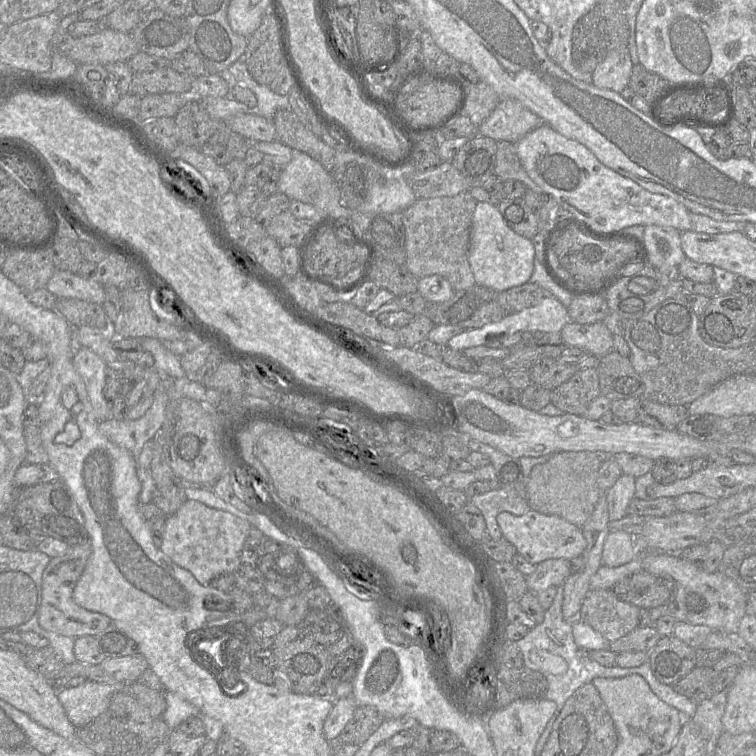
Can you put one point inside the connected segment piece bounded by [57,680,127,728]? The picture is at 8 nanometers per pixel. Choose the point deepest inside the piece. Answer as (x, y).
(83, 703)

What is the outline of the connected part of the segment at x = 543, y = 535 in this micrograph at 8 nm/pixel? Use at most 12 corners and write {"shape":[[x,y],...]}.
{"shape":[[529,509],[501,512],[502,537],[532,564],[570,560],[587,547],[581,527]]}

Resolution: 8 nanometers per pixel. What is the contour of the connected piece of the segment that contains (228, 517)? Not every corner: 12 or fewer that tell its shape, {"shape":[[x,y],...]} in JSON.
{"shape":[[187,499],[160,549],[200,584],[233,573],[251,524]]}

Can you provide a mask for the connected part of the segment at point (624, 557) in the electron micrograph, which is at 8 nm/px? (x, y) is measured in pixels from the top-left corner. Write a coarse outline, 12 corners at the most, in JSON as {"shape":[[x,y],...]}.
{"shape":[[611,530],[602,565],[617,567],[639,555],[631,534]]}

